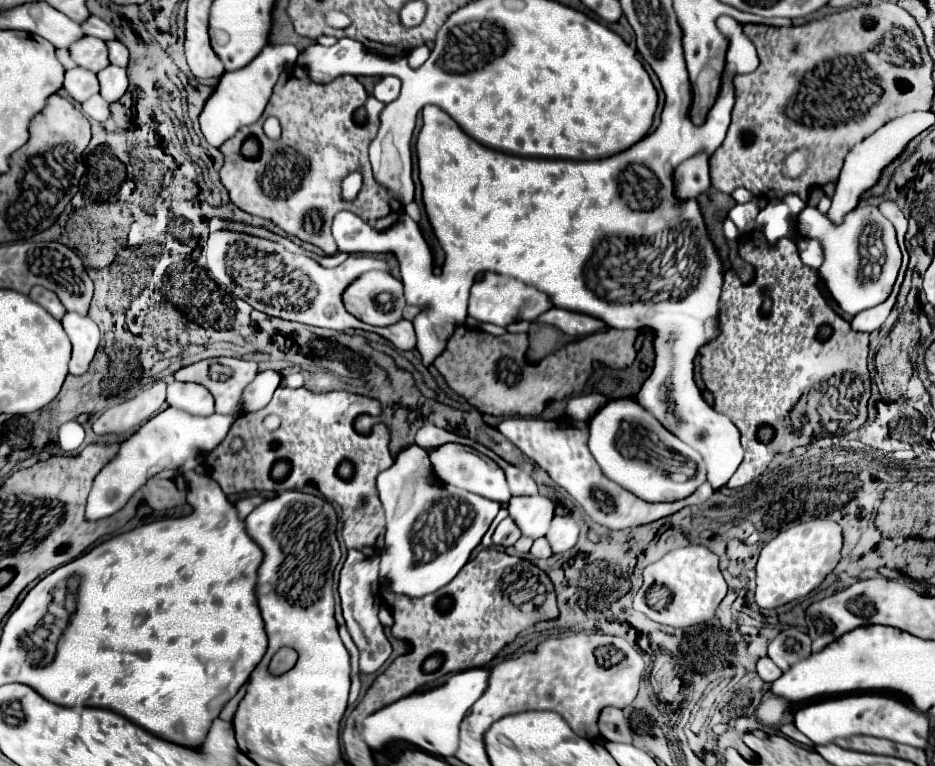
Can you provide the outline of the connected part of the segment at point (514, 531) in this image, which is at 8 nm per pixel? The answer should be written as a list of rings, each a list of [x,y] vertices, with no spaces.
[[[506,517],[504,521],[500,521],[500,525],[496,527],[494,535],[492,535],[492,541],[494,545],[502,545],[502,547],[508,547],[508,545],[514,545],[518,539],[520,539],[520,529],[516,527],[516,523]]]

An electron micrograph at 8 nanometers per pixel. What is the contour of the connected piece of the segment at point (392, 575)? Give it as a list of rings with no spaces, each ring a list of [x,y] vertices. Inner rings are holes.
[[[410,445],[408,449],[398,453],[394,465],[378,473],[376,489],[386,515],[386,537],[384,537],[386,545],[384,551],[380,553],[380,583],[386,583],[392,593],[402,593],[406,597],[424,597],[428,593],[438,591],[448,581],[452,581],[456,573],[468,563],[472,549],[480,543],[482,535],[488,531],[492,519],[500,511],[500,503],[496,501],[472,495],[454,485],[438,483],[438,477],[432,471],[428,451],[416,445]]]

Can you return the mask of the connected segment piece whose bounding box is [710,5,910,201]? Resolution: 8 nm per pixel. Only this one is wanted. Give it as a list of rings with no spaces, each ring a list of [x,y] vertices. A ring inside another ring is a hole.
[[[862,5],[844,9],[802,27],[744,25],[744,33],[756,45],[760,65],[754,73],[738,75],[734,79],[736,105],[732,111],[728,139],[724,139],[722,145],[710,155],[710,179],[722,193],[732,193],[738,187],[744,187],[760,199],[768,199],[774,191],[780,191],[782,195],[794,193],[808,201],[814,187],[838,181],[842,157],[854,143],[866,139],[872,131],[880,129],[898,115],[910,113],[910,101],[902,101],[902,97],[892,91],[890,83],[886,83],[886,57],[880,55],[876,59],[868,59],[864,43],[860,43],[870,41],[876,35],[876,31],[864,29]],[[796,149],[806,149],[810,157],[806,171],[800,177],[790,179],[784,175],[782,167],[784,159]]]

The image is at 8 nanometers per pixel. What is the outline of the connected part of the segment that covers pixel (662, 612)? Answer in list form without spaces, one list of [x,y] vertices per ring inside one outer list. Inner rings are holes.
[[[688,545],[688,547],[666,553],[662,559],[654,561],[652,565],[648,565],[644,569],[644,583],[638,591],[638,595],[634,597],[634,609],[646,613],[652,621],[656,619],[656,623],[662,623],[662,625],[692,627],[692,625],[712,619],[714,611],[720,605],[720,601],[724,599],[724,595],[726,595],[726,581],[718,569],[718,555],[714,555],[708,547]]]

